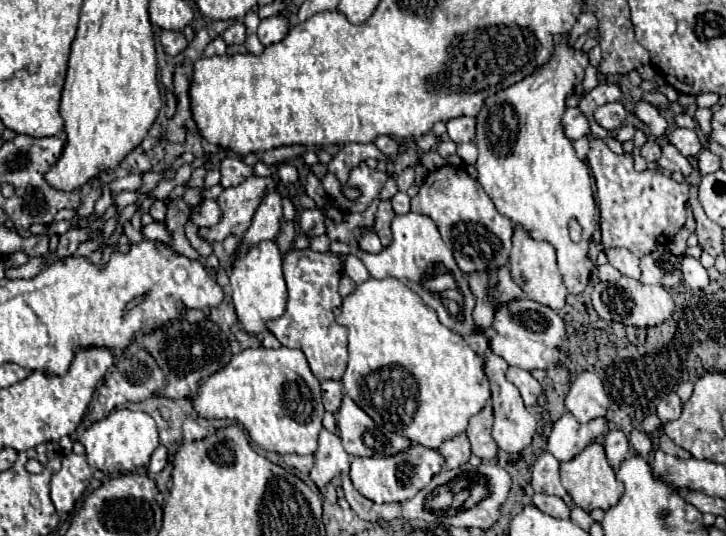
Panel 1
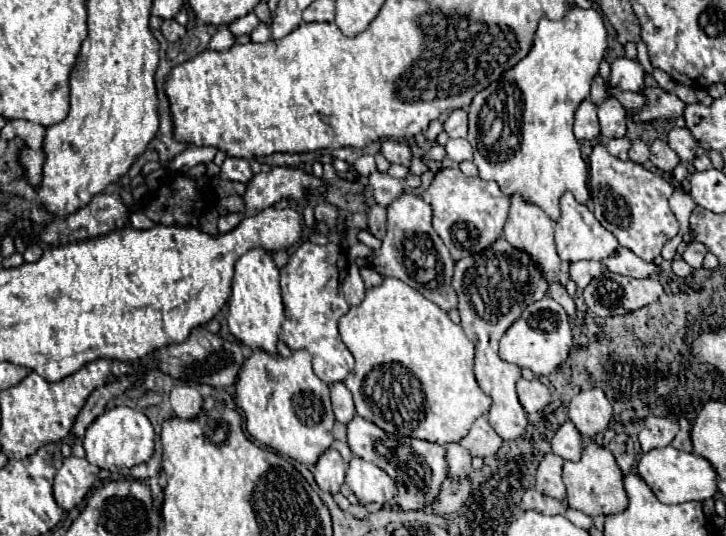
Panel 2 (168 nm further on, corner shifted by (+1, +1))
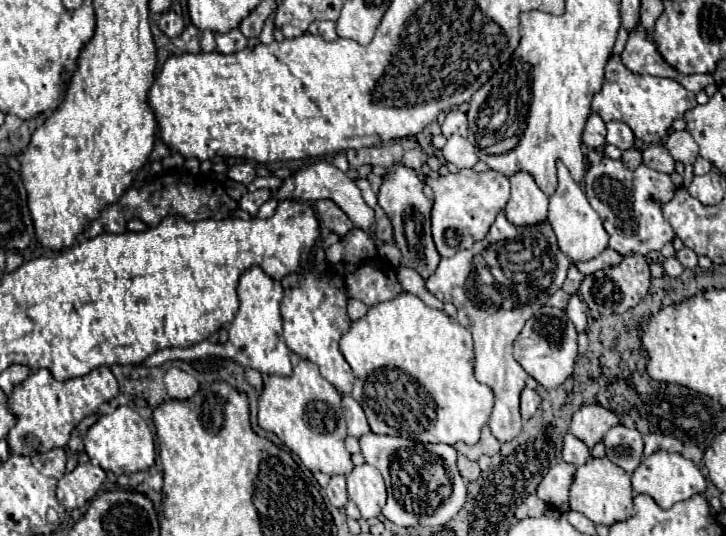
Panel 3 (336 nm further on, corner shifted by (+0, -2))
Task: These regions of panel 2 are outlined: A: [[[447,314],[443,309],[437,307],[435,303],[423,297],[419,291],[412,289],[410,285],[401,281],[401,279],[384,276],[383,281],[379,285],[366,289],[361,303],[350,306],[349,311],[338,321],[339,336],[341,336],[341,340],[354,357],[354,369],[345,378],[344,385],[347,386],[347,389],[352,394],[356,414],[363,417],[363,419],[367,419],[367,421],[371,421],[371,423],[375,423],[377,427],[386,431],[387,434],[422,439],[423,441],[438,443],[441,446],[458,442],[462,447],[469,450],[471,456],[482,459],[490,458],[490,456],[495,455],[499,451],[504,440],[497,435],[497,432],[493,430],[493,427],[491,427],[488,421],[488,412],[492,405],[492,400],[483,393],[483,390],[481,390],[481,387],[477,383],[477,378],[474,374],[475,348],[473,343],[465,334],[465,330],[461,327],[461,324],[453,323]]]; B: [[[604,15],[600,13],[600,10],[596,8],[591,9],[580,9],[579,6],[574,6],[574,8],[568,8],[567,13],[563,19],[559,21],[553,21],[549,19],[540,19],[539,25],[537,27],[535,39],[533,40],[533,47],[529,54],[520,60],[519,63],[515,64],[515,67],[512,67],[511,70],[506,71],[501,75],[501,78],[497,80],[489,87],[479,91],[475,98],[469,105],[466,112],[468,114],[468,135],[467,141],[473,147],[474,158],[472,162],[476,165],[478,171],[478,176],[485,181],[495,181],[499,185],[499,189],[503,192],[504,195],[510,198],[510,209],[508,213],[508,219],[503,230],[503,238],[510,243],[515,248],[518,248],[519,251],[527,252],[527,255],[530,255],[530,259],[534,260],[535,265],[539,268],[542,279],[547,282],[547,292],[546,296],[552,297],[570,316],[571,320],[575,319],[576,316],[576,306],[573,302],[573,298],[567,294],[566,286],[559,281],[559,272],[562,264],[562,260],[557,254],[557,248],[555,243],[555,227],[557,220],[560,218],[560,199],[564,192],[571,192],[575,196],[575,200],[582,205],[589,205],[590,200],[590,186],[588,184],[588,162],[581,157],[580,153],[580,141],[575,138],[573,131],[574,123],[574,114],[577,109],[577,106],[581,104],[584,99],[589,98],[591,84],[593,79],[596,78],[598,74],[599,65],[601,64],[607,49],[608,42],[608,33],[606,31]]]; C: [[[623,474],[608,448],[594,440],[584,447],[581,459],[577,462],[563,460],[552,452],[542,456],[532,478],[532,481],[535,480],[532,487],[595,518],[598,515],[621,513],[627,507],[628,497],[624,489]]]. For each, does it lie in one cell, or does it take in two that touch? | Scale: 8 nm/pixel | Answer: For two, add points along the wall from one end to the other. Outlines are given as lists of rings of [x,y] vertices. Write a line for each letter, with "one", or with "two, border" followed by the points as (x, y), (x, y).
A: two, border (487, 414), (482, 414), (468, 428), (467, 432), (458, 442)
B: two, border (510, 198), (516, 194), (520, 195), (527, 202), (534, 203), (553, 224)
C: two, border (564, 460), (561, 467), (561, 480), (565, 488), (565, 501)

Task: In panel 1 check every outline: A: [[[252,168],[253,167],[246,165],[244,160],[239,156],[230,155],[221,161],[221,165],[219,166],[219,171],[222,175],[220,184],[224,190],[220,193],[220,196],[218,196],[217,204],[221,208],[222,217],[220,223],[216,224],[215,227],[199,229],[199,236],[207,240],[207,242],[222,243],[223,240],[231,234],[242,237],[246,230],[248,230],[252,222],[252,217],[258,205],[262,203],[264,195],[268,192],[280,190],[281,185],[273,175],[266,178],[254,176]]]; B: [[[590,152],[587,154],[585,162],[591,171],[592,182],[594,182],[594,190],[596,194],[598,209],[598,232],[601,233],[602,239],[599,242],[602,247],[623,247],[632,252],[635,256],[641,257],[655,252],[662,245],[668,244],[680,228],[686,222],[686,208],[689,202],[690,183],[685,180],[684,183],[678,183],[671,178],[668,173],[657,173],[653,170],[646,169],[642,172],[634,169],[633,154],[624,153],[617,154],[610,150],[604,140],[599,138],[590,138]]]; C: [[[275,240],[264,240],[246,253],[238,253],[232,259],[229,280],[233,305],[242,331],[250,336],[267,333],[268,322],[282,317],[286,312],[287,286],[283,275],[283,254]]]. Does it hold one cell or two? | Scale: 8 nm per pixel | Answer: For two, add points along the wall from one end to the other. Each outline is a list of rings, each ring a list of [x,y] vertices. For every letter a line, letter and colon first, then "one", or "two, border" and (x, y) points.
A: two, border (252, 175), (240, 183), (224, 188)
B: one
C: one

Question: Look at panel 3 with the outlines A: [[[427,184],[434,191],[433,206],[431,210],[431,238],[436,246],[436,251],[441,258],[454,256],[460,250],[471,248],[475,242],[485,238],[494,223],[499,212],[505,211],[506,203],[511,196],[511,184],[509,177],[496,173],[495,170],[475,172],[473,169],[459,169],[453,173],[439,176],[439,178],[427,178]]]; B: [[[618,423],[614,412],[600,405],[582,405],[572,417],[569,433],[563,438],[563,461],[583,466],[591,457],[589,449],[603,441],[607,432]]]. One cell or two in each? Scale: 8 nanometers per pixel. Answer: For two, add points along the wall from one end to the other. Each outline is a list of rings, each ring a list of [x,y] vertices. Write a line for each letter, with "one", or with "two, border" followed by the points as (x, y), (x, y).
A: one
B: two, border (569, 433), (571, 432), (575, 435), (588, 449)

